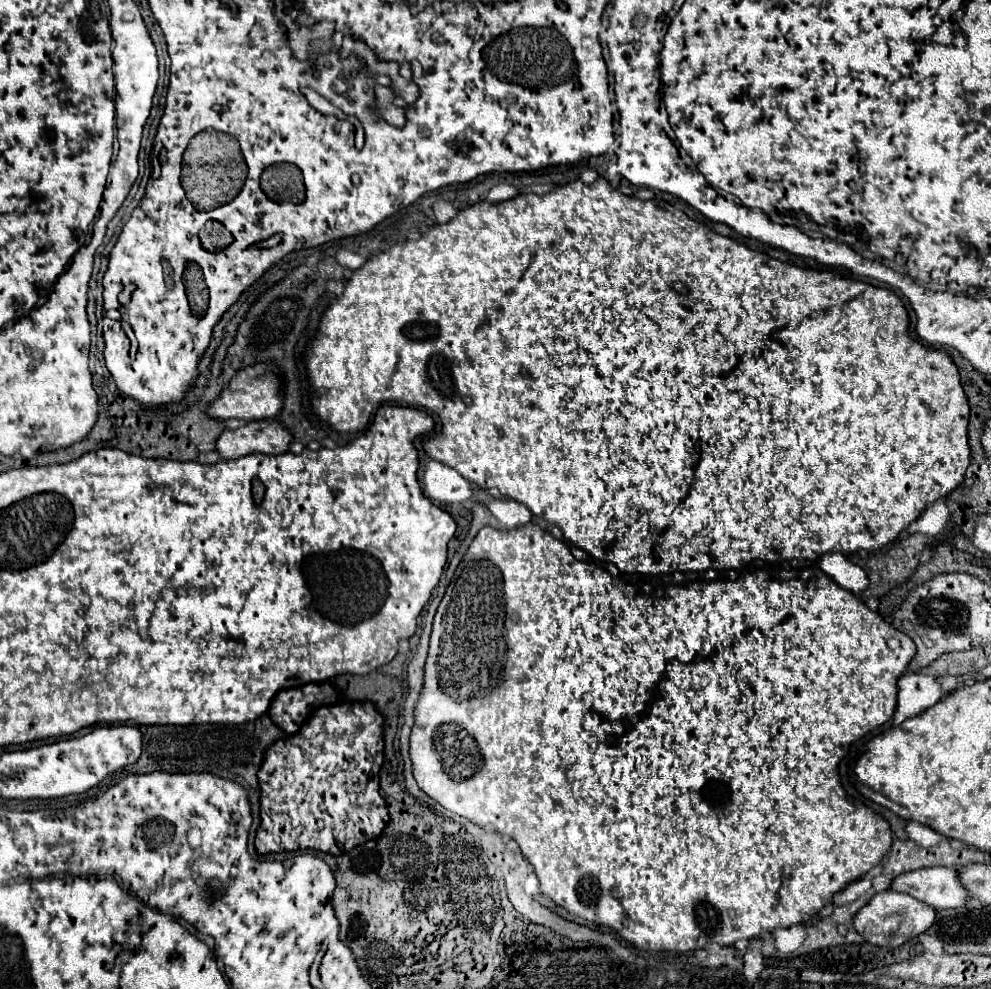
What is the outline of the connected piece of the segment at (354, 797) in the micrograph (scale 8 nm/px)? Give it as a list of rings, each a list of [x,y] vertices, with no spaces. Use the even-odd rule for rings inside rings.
[[[343,702],[315,710],[307,724],[293,736],[277,740],[265,754],[257,772],[261,786],[261,826],[255,846],[260,855],[319,850],[327,854],[349,852],[367,840],[377,838],[389,822],[385,798],[379,792],[379,770],[383,764],[383,722],[385,718],[371,702]]]

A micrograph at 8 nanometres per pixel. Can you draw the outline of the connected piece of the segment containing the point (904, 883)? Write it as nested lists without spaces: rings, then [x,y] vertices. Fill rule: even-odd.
[[[945,866],[905,872],[893,880],[891,888],[911,894],[927,904],[935,904],[937,910],[959,908],[971,900],[969,892],[959,880],[959,872]]]

